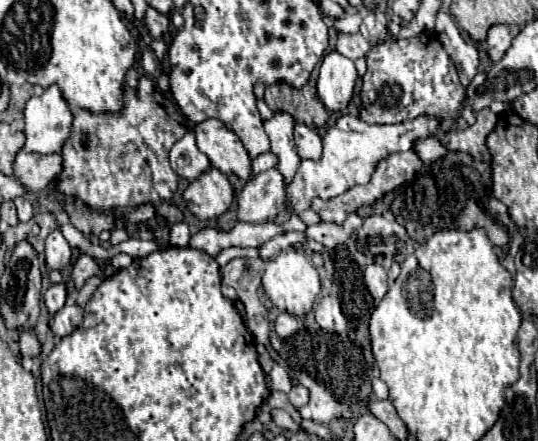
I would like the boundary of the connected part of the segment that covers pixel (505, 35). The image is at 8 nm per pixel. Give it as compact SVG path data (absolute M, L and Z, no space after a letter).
M493 25L489 29L487 43L489 43L489 57L493 63L497 63L505 55L511 41L513 41L513 33L509 25Z

